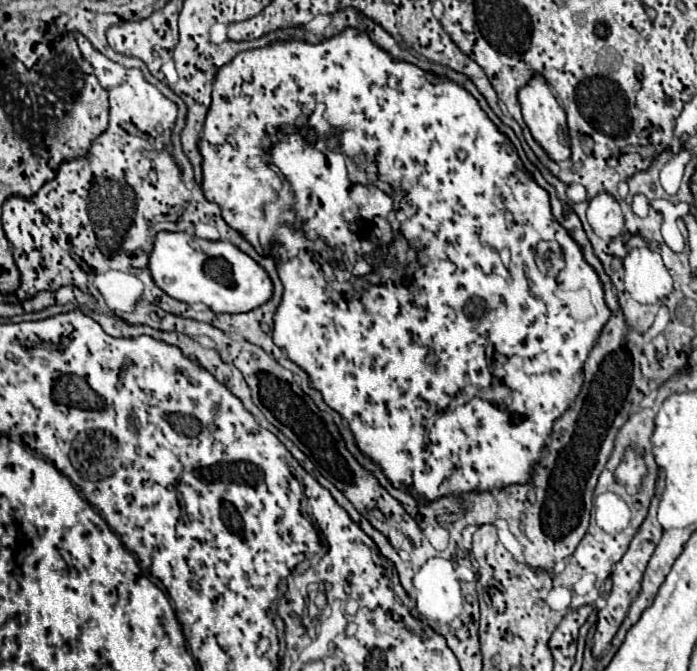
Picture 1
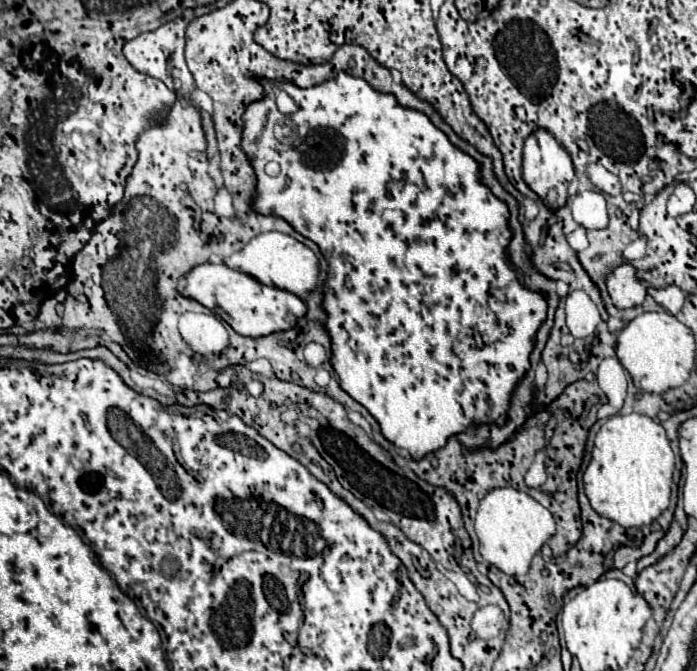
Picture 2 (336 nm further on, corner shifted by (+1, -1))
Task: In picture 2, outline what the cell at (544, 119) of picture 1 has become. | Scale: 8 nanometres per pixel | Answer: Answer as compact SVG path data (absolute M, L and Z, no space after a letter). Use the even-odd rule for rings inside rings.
M534 131L526 143L524 143L524 163L522 163L522 179L526 181L526 185L540 197L540 201L556 211L560 207L566 205L568 199L568 187L570 181L574 179L574 167L572 167L572 159L570 155L564 151L564 147L554 139L554 135L550 135L548 131Z

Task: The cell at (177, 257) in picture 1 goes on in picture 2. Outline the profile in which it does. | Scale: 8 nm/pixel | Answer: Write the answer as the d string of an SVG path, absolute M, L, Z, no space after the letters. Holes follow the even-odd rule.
M204 263L194 267L186 275L186 287L182 289L182 293L186 297L200 301L204 307L212 309L238 335L244 337L264 337L270 333L294 329L296 323L306 315L306 303L296 295L278 287L266 287L254 277L234 271L226 265Z

